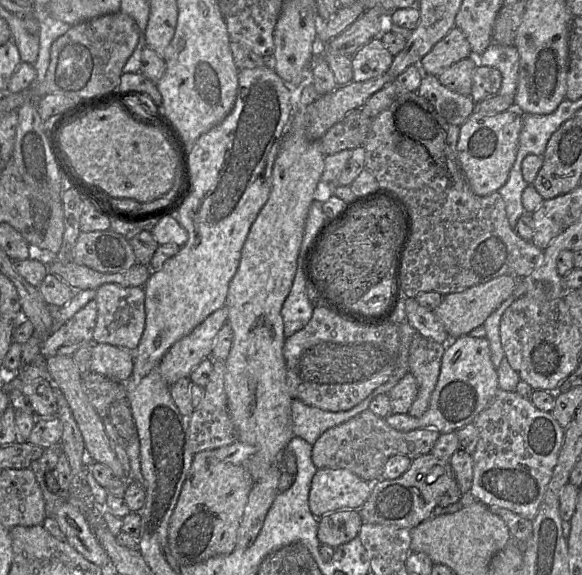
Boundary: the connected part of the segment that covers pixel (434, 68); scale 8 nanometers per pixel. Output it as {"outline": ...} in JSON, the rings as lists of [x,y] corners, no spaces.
{"outline":[[[454,27],[421,59],[419,67],[424,75],[439,76],[451,65],[471,55],[464,32]]]}

